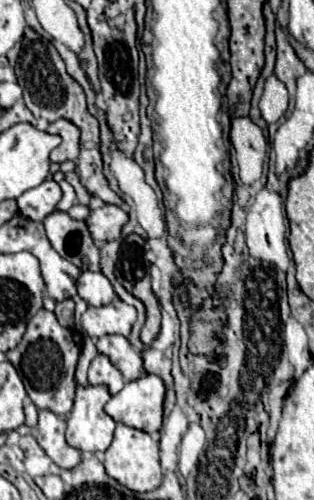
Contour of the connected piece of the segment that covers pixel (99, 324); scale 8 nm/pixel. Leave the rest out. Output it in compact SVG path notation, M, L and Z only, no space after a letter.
M114 299L104 307L88 307L82 315L82 327L88 337L102 335L130 335L132 323L136 321L136 309Z

